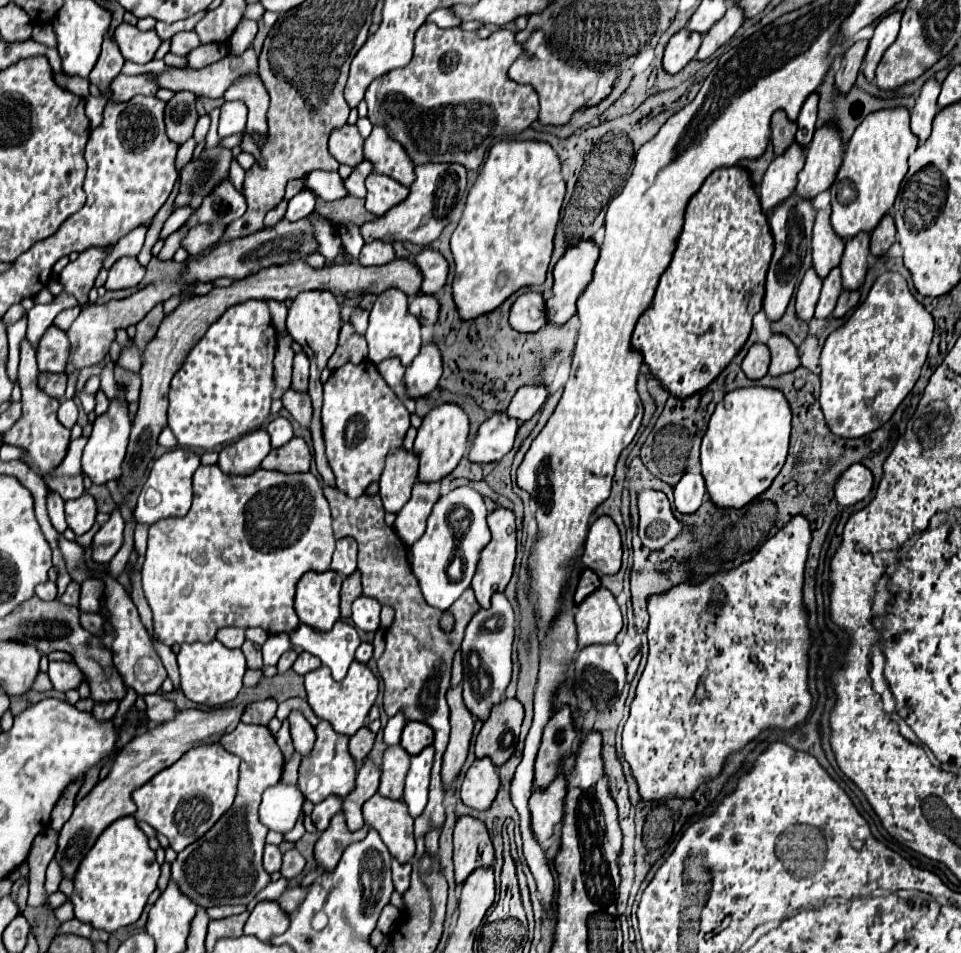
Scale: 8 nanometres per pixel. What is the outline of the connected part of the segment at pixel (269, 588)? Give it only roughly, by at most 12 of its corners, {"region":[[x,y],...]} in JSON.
{"region":[[194,474],[150,526],[154,638],[292,632],[336,540],[320,482]]}

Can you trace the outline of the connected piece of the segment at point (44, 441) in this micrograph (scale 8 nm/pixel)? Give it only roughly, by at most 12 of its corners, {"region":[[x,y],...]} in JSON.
{"region":[[20,342],[22,416],[4,444],[62,500],[84,494],[84,478],[60,476],[70,430],[58,400],[36,386],[36,350]]}

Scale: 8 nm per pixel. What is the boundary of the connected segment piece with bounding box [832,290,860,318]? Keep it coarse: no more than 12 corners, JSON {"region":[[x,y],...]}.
{"region":[[858,292],[840,294],[832,316],[846,314],[858,304]]}

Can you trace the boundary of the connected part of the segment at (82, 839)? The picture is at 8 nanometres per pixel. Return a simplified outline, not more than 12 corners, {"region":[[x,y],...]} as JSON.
{"region":[[248,702],[184,710],[134,736],[60,830],[72,878],[132,792],[232,732]]}

